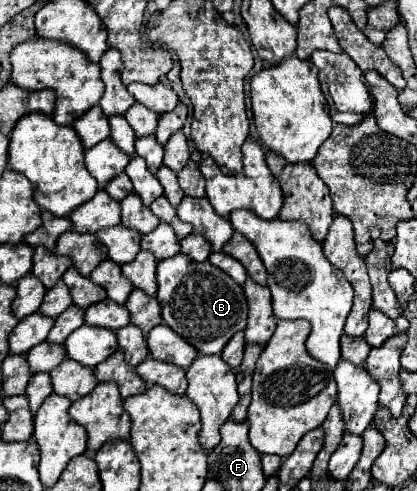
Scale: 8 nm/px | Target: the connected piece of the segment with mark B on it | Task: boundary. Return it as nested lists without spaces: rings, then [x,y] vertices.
[[[185,254],[157,262],[157,300],[163,322],[201,354],[219,354],[233,334],[245,330],[247,302],[243,288],[209,262],[193,262]]]

